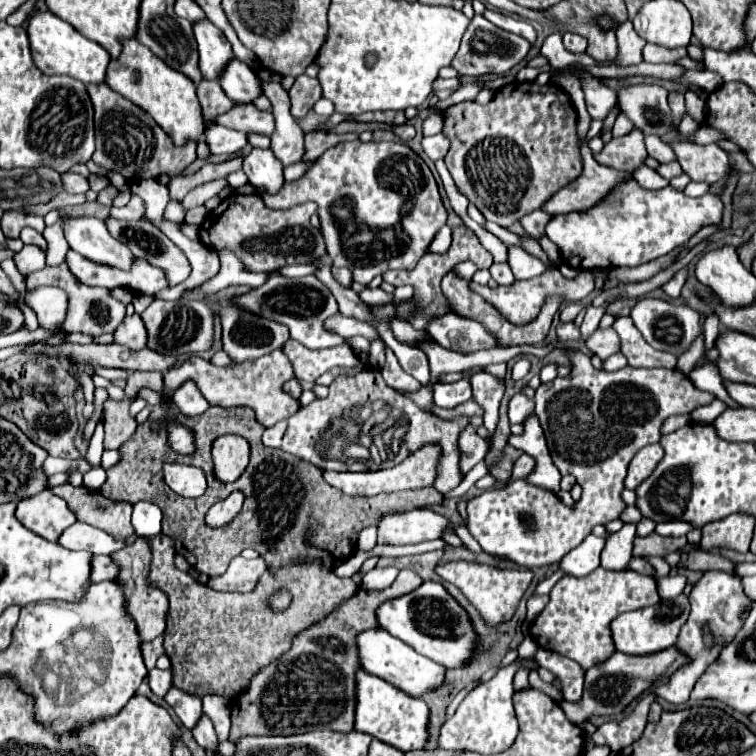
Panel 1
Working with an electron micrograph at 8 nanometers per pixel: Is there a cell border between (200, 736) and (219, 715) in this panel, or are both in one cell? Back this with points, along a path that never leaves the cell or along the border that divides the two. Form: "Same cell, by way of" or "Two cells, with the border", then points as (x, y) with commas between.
Two cells, with the border (204, 716), (207, 716), (213, 722), (215, 731), (217, 732), (217, 737), (221, 741)

